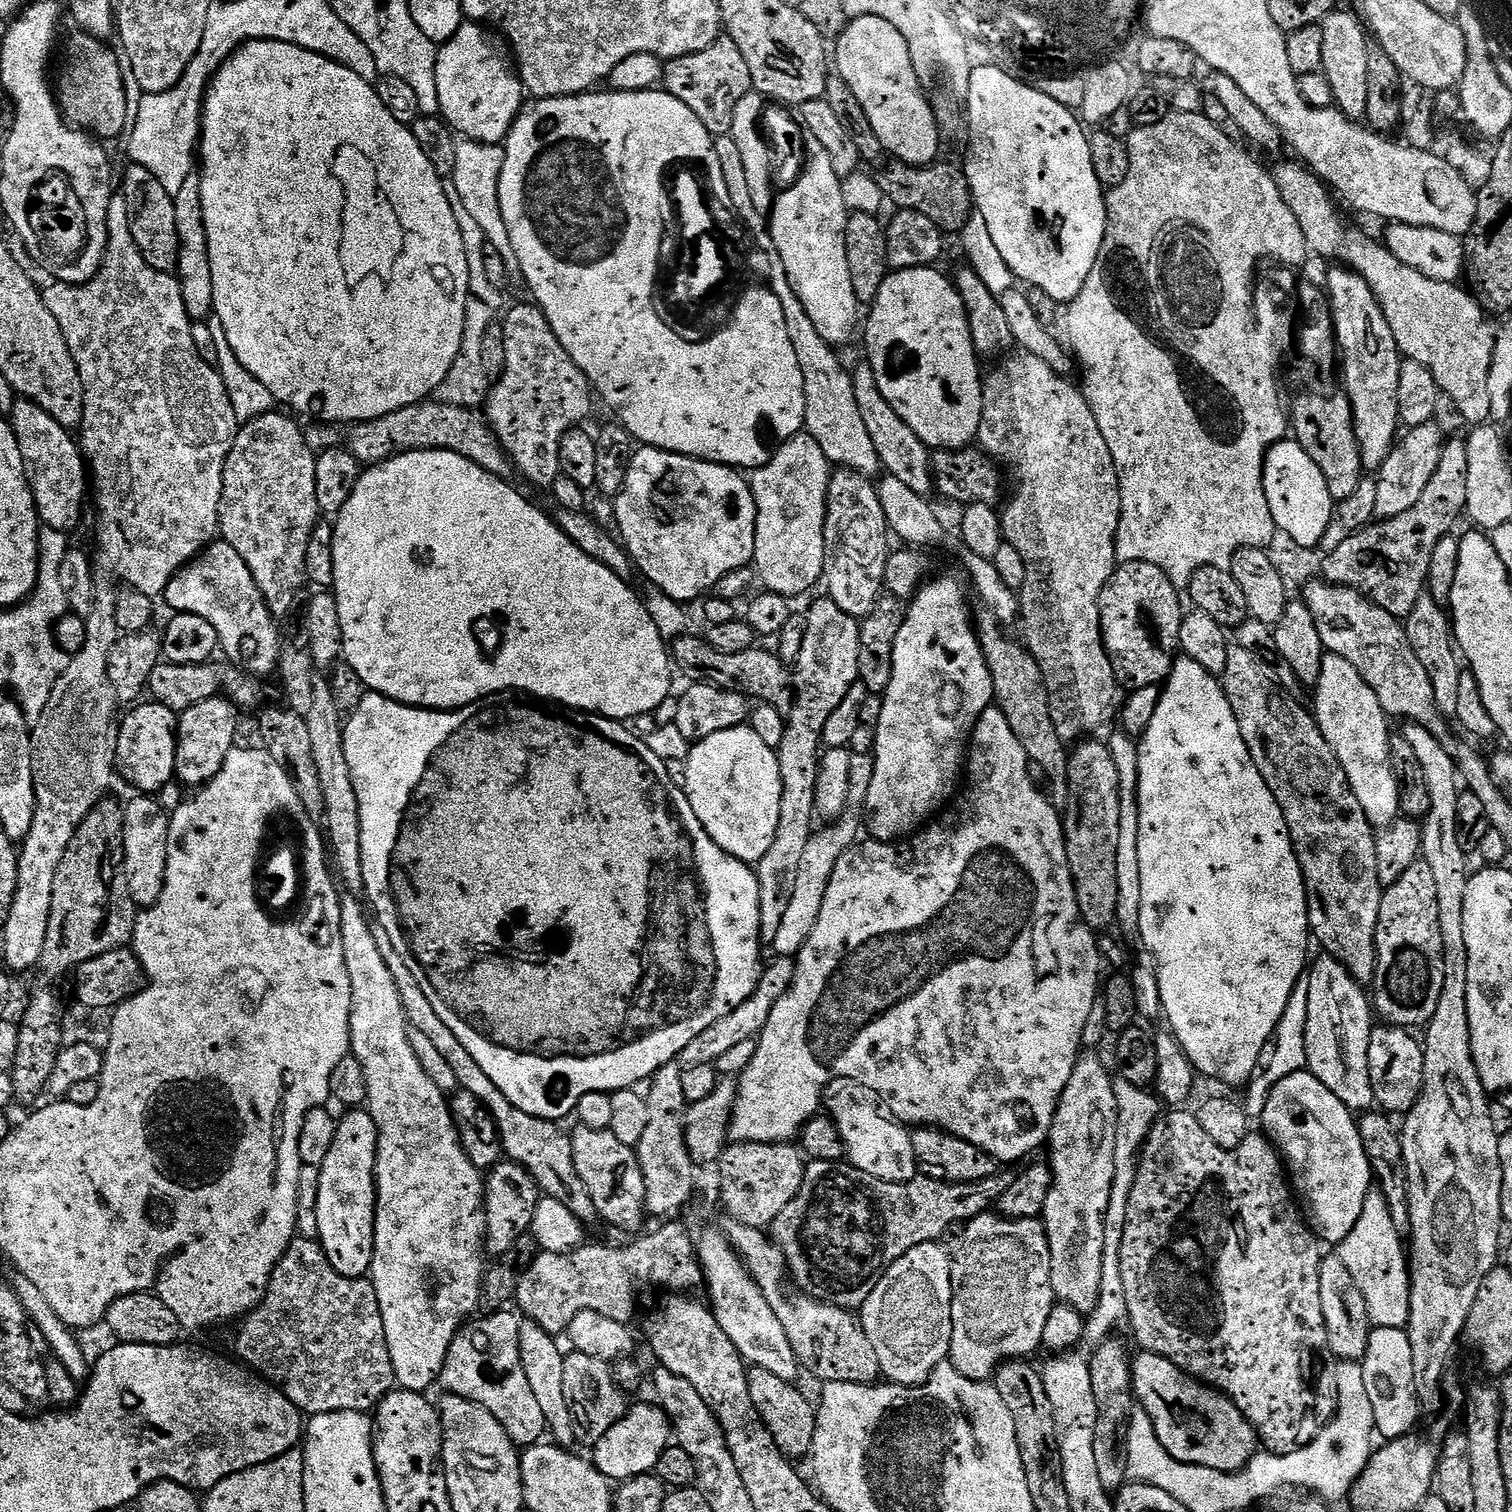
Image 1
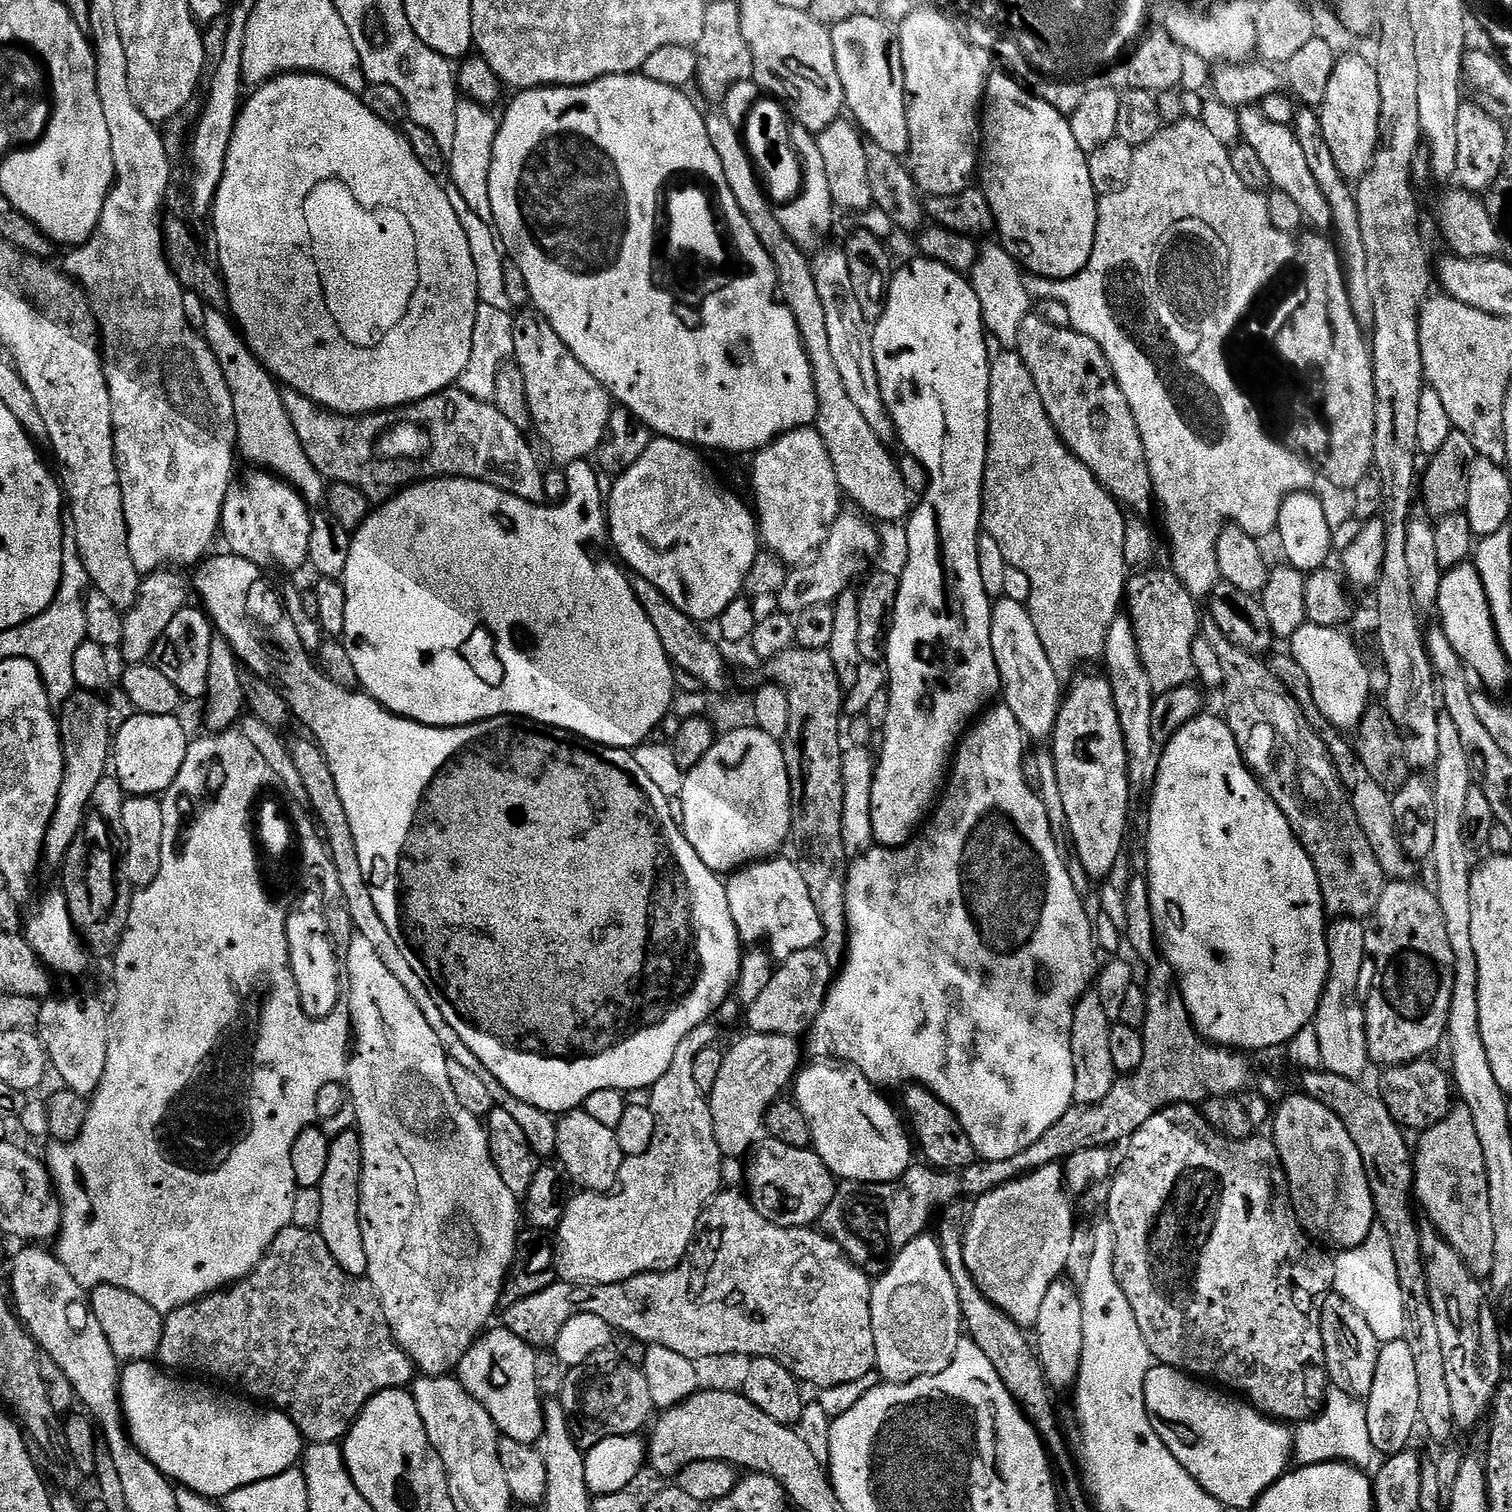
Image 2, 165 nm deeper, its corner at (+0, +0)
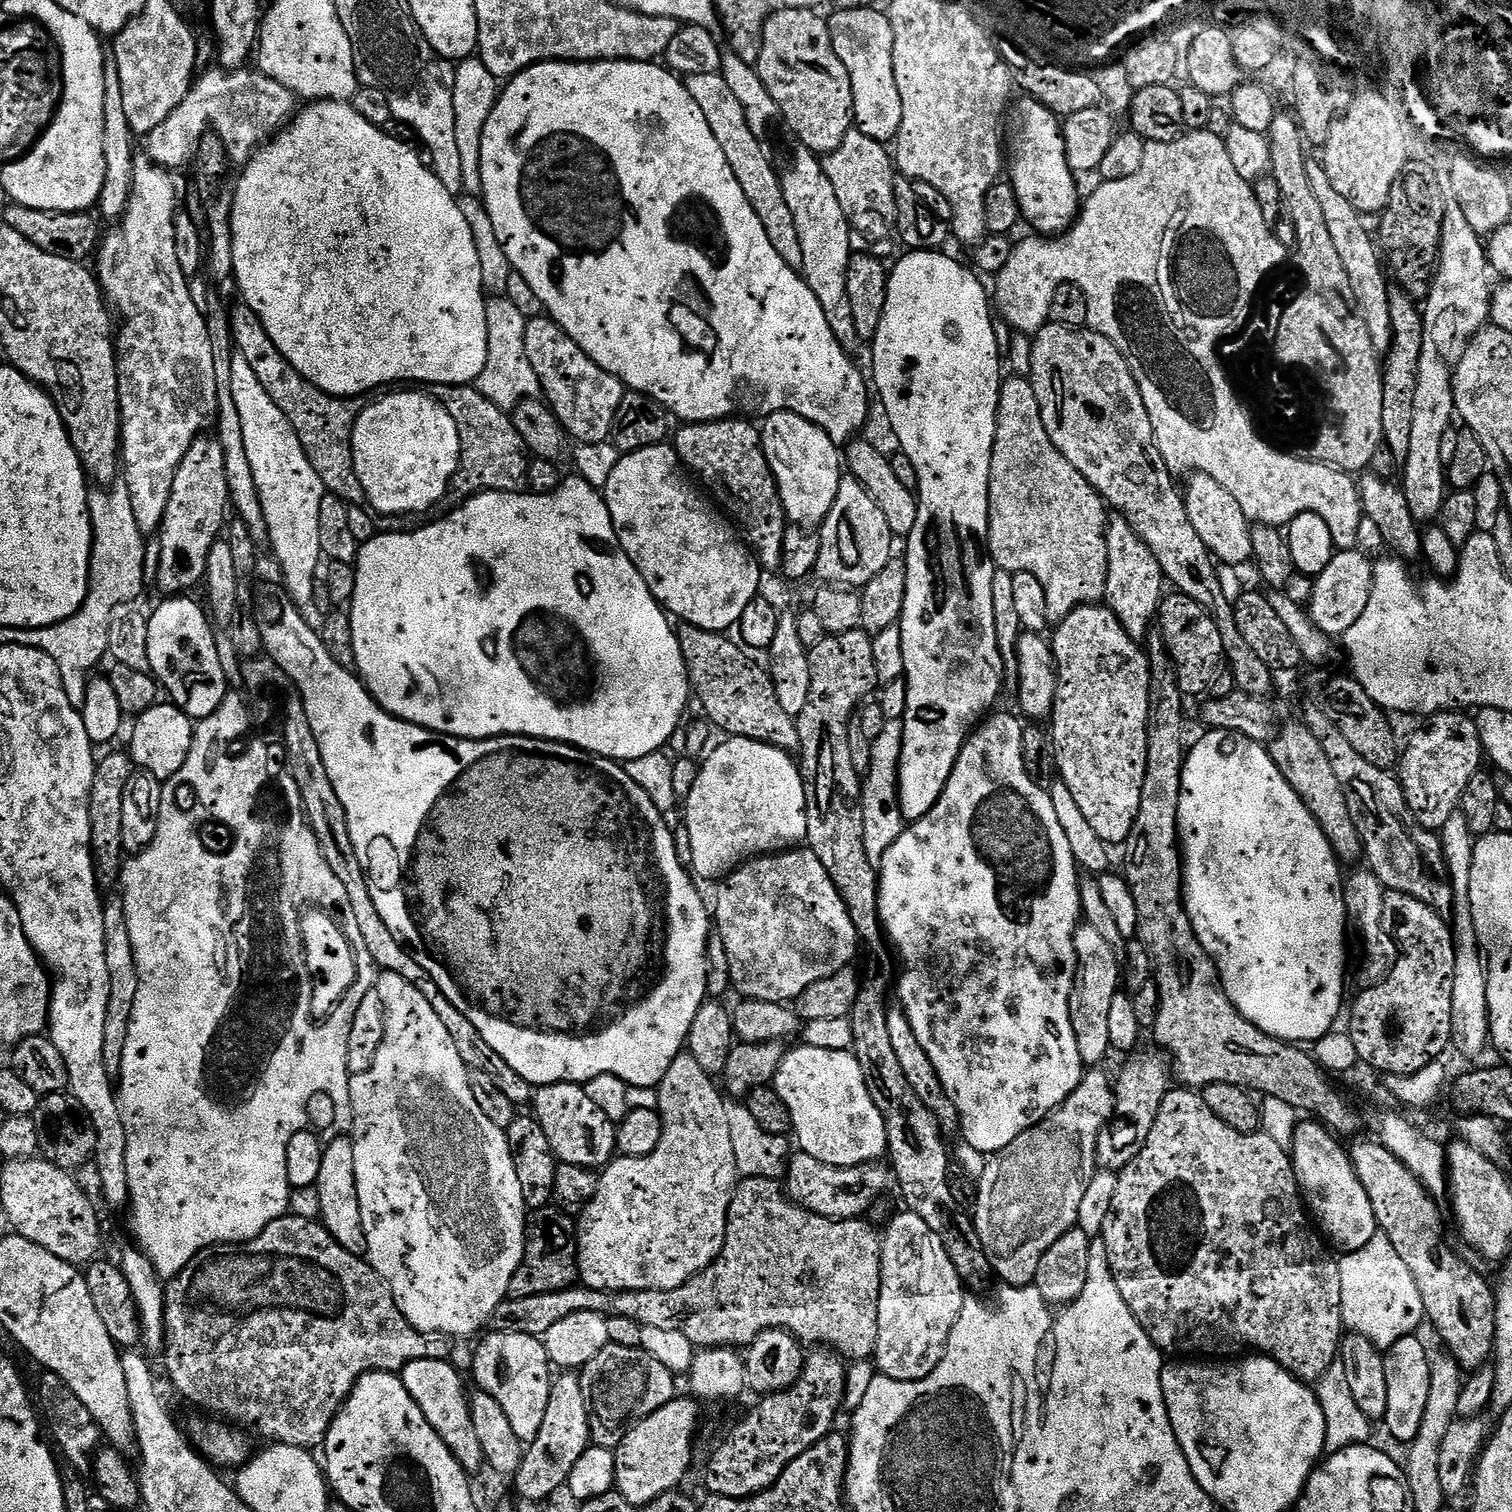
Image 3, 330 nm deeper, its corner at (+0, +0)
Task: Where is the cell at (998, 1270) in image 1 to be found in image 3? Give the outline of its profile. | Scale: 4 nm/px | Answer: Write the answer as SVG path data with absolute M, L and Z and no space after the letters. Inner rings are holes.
M1104 1070L1085 1071L1080 1085L1055 1112L1051 1112L1030 1130L1018 1134L1018 1138L1014 1138L1014 1142L1010 1142L1010 1146L1006 1146L1001 1152L991 1153L987 1157L985 1170L978 1179L980 1189L976 1192L974 1223L993 1273L997 1277L1000 1275L1005 1285L1031 1285L1036 1278L1038 1262L1042 1262L1042 1254L1046 1254L1046 1250L1050 1250L1050 1246L1054 1246L1054 1242L1058 1242L1062 1234L1077 1227L1078 1209L1082 1197L1086 1195L1086 1186L1090 1186L1098 1170L1096 1143L1115 1110L1113 1077L1100 1071Z

